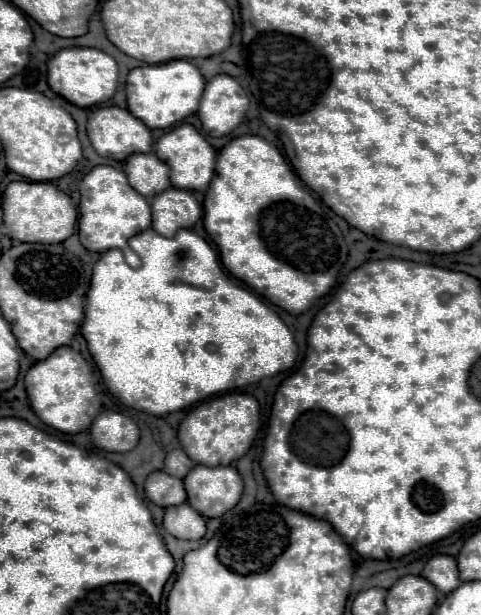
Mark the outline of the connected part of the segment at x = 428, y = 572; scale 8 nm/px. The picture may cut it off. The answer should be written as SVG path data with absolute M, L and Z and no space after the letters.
M443 554L433 556L433 558L425 564L421 576L427 578L427 580L429 580L439 592L443 592L443 594L449 594L451 590L455 590L455 588L461 584L455 558L443 556Z

